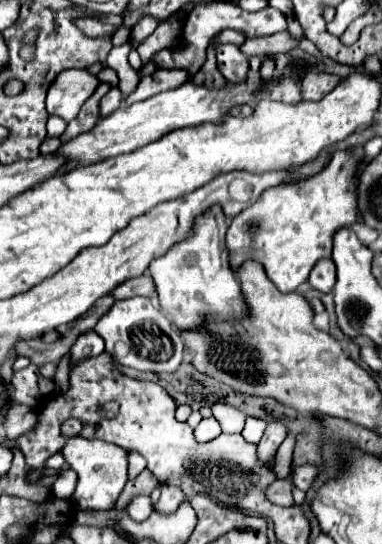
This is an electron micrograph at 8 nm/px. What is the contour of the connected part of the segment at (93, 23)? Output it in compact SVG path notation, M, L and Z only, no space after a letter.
M84 17L84 21L76 21L76 25L80 25L82 33L88 33L88 37L102 37L108 33L116 33L116 29L112 29L112 25L104 25L100 23L96 17Z

